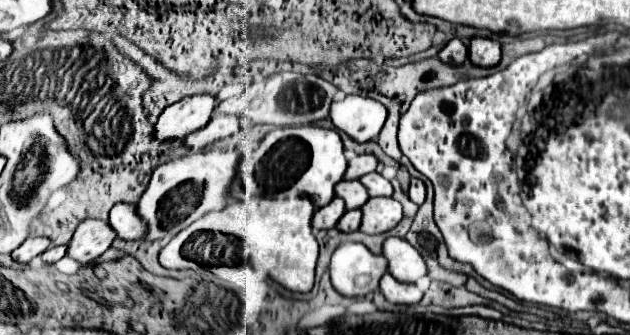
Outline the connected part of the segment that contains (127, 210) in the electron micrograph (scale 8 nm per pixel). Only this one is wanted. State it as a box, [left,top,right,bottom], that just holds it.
[109,204,145,240]

